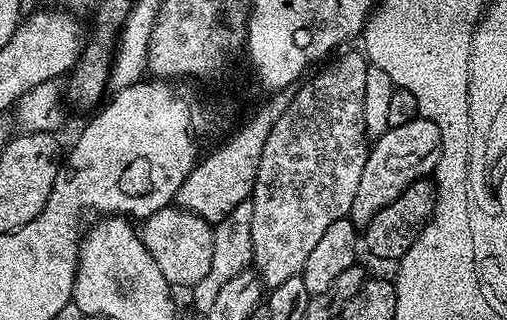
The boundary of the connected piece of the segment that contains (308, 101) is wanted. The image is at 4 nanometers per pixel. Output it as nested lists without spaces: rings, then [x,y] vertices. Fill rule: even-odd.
[[[344,53],[322,64],[316,70],[318,73],[298,93],[292,94],[287,111],[279,115],[263,146],[263,159],[259,159],[259,175],[251,198],[252,268],[259,274],[262,286],[272,287],[301,274],[303,263],[307,263],[327,227],[335,219],[348,217],[351,203],[355,203],[363,163],[367,163],[371,148],[363,127],[363,90],[370,62],[362,54],[361,58],[357,53]]]

